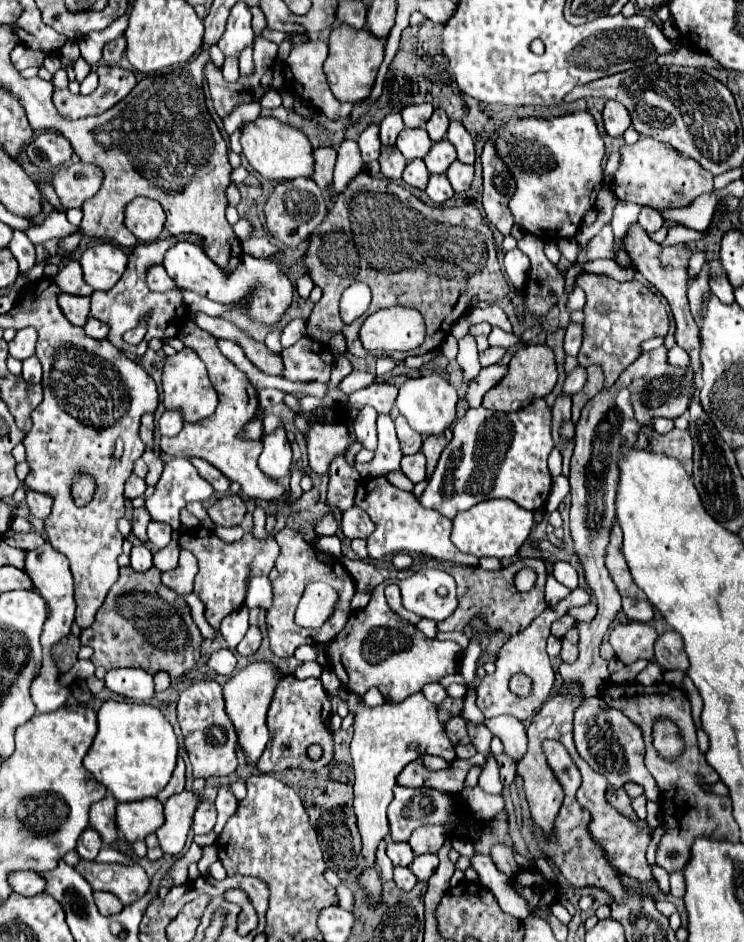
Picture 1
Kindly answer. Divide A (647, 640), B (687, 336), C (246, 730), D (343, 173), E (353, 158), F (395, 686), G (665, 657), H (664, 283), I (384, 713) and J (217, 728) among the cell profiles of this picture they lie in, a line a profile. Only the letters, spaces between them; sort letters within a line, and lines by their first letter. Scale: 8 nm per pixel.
A
B H
C
D E
F
G
I
J

